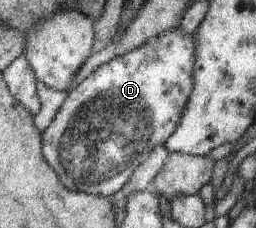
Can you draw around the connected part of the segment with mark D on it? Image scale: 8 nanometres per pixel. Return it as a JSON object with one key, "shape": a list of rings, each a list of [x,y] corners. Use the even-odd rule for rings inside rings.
{"shape":[[[181,27],[169,30],[167,33],[157,37],[152,37],[144,46],[134,49],[132,52],[125,54],[117,54],[117,56],[99,66],[95,71],[91,72],[78,86],[69,91],[68,96],[56,113],[50,125],[43,131],[44,156],[52,165],[52,168],[61,178],[64,186],[74,192],[83,192],[96,196],[119,196],[124,185],[135,175],[137,168],[144,164],[154,149],[165,145],[166,141],[180,127],[180,121],[184,116],[184,111],[188,107],[190,98],[194,88],[196,87],[196,79],[194,78],[194,69],[196,67],[197,46],[195,33],[186,34]]]}

